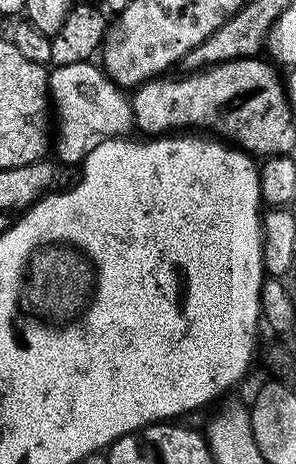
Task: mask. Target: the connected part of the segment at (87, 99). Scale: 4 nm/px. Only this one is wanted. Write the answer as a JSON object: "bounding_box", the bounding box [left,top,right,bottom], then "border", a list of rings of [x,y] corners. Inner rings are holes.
{"bounding_box":[48,61,133,166],"border":[[[93,61],[75,63],[67,66],[54,66],[48,75],[48,93],[54,115],[54,135],[52,138],[52,150],[56,152],[57,161],[63,165],[73,166],[83,163],[86,154],[94,150],[95,146],[104,139],[122,138],[133,131],[133,110],[129,97],[119,85],[109,79],[104,70]]]}

